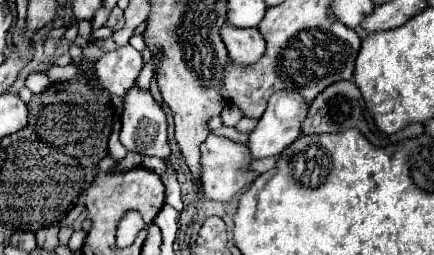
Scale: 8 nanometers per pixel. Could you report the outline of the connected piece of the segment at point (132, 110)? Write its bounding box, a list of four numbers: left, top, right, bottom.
[121,87,171,159]

